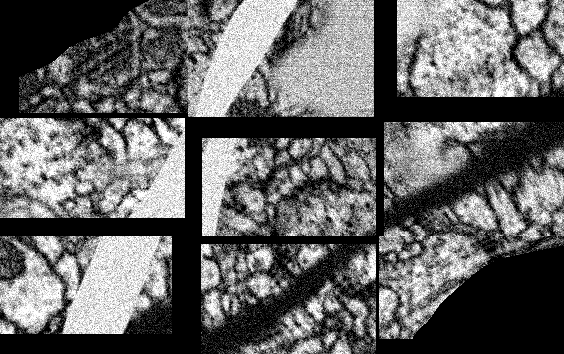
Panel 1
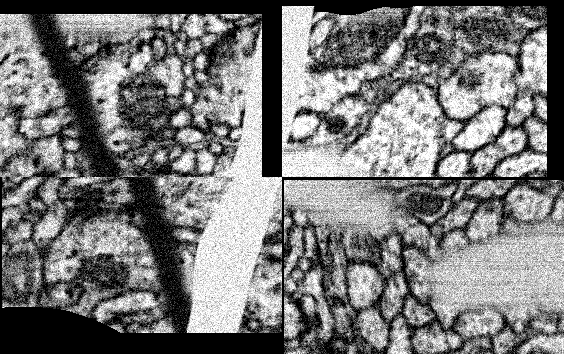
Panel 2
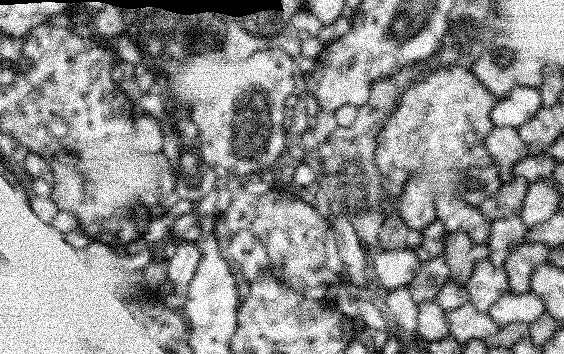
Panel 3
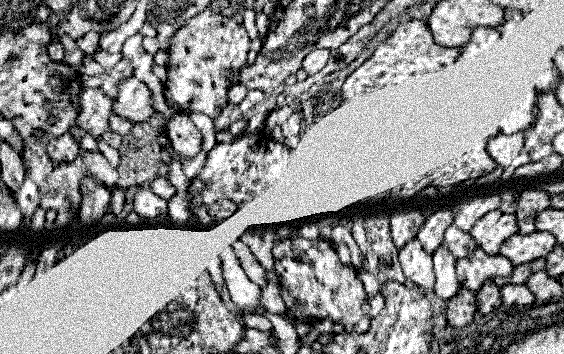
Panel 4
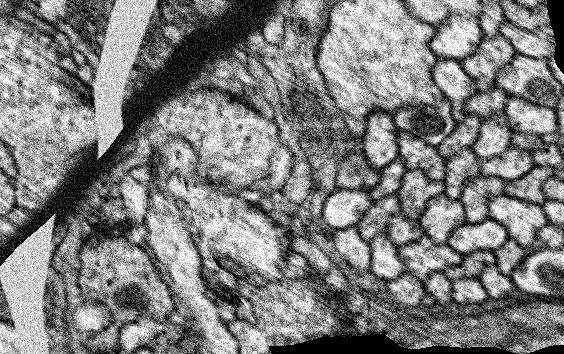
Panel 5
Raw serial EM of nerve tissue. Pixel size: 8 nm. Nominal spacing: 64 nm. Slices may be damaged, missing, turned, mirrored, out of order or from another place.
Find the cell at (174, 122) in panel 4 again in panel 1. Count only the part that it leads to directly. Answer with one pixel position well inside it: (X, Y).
(249, 198)

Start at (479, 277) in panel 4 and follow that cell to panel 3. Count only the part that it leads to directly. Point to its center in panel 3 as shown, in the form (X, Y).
(464, 324)

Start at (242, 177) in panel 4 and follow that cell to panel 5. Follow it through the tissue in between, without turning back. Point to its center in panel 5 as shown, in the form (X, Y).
(235, 143)

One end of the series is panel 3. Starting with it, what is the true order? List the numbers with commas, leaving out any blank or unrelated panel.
3, 5, 2, 1, 4

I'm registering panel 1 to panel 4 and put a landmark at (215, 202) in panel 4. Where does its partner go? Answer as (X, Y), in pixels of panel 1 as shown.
(304, 252)

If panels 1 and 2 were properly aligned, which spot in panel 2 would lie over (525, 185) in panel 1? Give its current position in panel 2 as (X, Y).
(425, 329)

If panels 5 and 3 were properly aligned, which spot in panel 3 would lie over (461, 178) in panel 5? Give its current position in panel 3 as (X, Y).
(505, 241)

